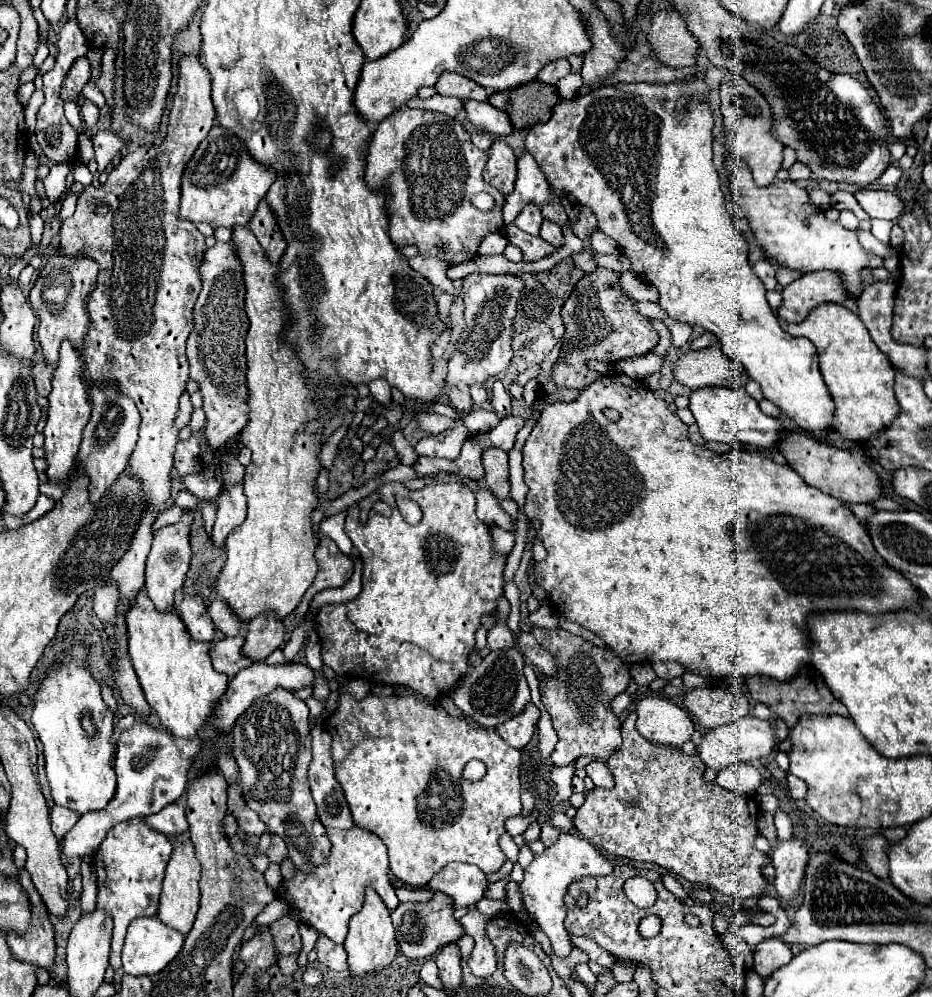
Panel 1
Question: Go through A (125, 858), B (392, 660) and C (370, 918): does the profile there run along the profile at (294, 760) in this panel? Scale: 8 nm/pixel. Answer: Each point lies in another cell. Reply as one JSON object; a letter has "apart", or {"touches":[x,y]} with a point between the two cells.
{"A":"apart","B":"apart","C":"apart"}

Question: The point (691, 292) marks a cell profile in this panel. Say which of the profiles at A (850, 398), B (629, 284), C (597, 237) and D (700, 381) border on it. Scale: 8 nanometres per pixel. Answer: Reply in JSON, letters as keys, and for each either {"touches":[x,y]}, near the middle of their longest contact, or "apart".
{"A":{"touches":[819,371]},"B":{"touches":[651,283]},"C":{"touches":[610,238]},"D":{"touches":[734,359]}}

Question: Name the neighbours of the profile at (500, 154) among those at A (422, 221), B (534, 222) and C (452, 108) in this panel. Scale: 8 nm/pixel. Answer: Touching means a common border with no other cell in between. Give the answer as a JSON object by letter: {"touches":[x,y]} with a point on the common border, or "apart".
{"A":{"touches":[486,181]},"B":"apart","C":"apart"}

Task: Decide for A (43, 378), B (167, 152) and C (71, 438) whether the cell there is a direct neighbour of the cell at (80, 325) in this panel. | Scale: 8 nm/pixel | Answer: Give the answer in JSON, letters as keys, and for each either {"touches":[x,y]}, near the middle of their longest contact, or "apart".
{"A":{"touches":[47,363]},"B":{"touches":[87,300]},"C":{"touches":[74,350]}}

